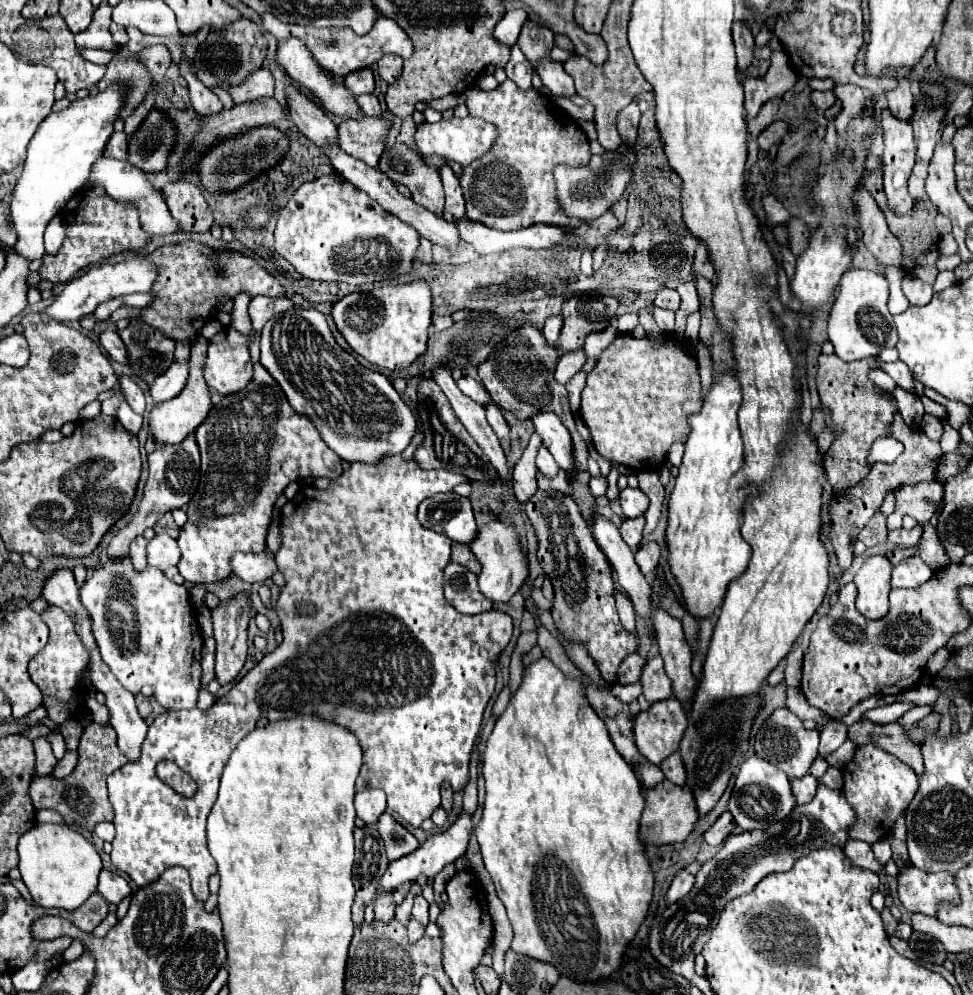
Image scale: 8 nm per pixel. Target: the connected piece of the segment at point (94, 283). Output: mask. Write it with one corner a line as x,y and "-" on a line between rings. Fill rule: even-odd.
121,261
121,263
99,263
93,269
89,269
87,273
83,273
81,277
75,277
73,281
69,281
65,285
65,289
55,295
55,299
51,301
51,305
47,305
43,311
39,311
41,315
55,319
55,321
77,321
83,315
91,315
95,311
95,307
103,301
109,301
113,297
121,297
127,293
147,293
155,281
157,273
153,263
149,261

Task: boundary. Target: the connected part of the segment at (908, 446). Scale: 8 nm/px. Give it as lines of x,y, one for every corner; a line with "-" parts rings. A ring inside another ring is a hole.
899,411
893,417
893,425
889,425
887,437
893,437
903,443
903,447
905,447
903,455
899,455
891,465
875,463
865,479
861,479
857,485
853,485
849,489
843,489
841,493
833,493
829,499
829,517
831,517
829,539
831,539
831,545
833,545
833,551
835,551
835,557
837,557
841,571
849,569
851,559
853,559
853,547
855,547
859,531
879,511
879,507
889,491
895,491
899,485
917,485
921,481
939,481
937,471
939,471
939,465
945,457
939,441
929,439
923,429
909,427
903,421

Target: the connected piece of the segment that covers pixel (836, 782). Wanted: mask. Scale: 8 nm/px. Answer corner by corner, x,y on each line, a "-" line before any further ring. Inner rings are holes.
829,767
829,769
827,769
827,773
821,777
821,783
823,783
823,781
825,781
827,787
837,789
837,791
843,787
843,775
841,775
841,771
835,769
835,767

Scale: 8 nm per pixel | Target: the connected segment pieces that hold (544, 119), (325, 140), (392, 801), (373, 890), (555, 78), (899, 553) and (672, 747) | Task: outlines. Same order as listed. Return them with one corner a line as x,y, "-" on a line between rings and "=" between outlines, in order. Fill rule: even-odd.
509,79
493,91
471,87
465,91
465,97
471,115
483,117
499,129
499,139
493,149
465,167
459,179
467,203
467,217
501,231
515,231
533,223
579,227
581,221
563,217
553,187
555,165
567,163
579,167
589,163
589,141
579,125
561,107
557,111
549,95
541,95
535,89
521,91
=
289,87
287,99
289,99
289,115
293,123
311,143
315,143
319,149
339,145
337,125
313,99
303,95
295,87
=
417,431
413,435
413,441
409,443
409,447
403,453
395,453
394,456
388,456
381,459
377,465
365,465
365,477
361,475
361,467
359,465
351,465
347,471
341,473
339,479
335,479
327,489
317,489
315,485
309,485
305,489
299,489
299,493
287,501
281,507
281,547
275,553
275,561
279,571
285,577
285,587
281,587
279,599
275,603
275,613
281,621
281,631
283,631
283,643
277,647
277,651
265,655
263,661
257,663
257,667
253,667
239,683
233,685
231,691
227,691
221,699
215,701
215,705
207,711
201,709
189,709
189,711
167,711
161,713
147,731
145,743
143,743
143,751
141,751
141,759
135,763
127,763
121,769
117,769
111,777
109,777
109,801
115,809
115,819
113,825
117,829
117,835
113,839
113,851
111,851
111,861
113,865
127,873
131,877
131,881
137,887
147,887
149,883
157,881
159,875
163,871
167,871
169,867
181,865
189,871
191,881
193,881
193,893
197,899
207,901
209,897
209,887
207,881
213,873
217,873
217,865
211,857
211,853
207,851
207,837
205,837
205,823
207,823
207,815
211,813
211,807
217,799
217,789
219,789
219,779
221,779
221,771
231,755
231,751
235,749
235,745
245,737
245,733
249,733
255,723
257,717
261,715
271,715
271,721
281,719
281,717
289,717
289,715
297,715
297,713
315,713
323,719
329,719
333,723
339,723
343,727
347,727
349,731
353,731
363,747
363,767
357,779
355,789
363,791
367,787
381,787
387,793
387,807
395,813
399,813
407,823
411,823
413,827
419,827
425,819
429,819
433,815
433,811
439,807
439,785
443,781
449,781
451,787
455,791
465,791
467,783
469,783
469,755
475,743
475,737
479,733
479,725
483,721
483,711
495,691
495,663
499,659
499,653
507,647
511,633
513,633
513,621
507,613
501,611
485,611
479,615
463,615
459,611
455,611
451,605
447,605
445,597
443,597
443,567
449,561
451,555
451,541
449,537
443,537
435,531
425,529
419,521
417,521
417,507
423,499
437,495
439,491
453,491
457,485
467,483
469,479
463,477
461,473
451,473
451,471
425,471
421,469
415,461
413,461
413,453
415,449
423,443
423,433
-
163,759
175,761
183,771
187,771
189,775
193,775
193,779
197,781
199,789
193,797
181,797
173,789
168,789
165,784
165,797
163,797
163,781
157,777
155,773
155,765
=
375,825
355,829
355,865
353,865
353,883
357,889
353,905
353,923
361,927
363,911
377,897
377,881
385,873
389,861
385,857
383,841
=
543,59
539,63
539,67
535,69
535,73
541,77
543,85
549,87
549,91
553,95
563,95
563,97
573,97
577,91
573,87
573,79
565,73
563,65
553,61
553,59
=
907,547
907,549
895,549
895,551
891,551
891,553
889,553
889,561
891,561
893,565
897,565
897,563
901,563
903,559
907,559
907,557
915,555
915,553
917,553
917,549
915,549
915,547
=
665,699
653,703
647,711
641,711
635,717
633,733
639,753
659,765
665,757
679,749
681,737
689,727
689,717
677,699

